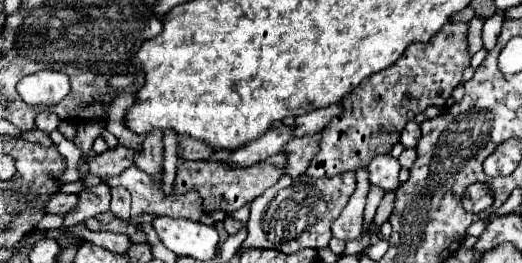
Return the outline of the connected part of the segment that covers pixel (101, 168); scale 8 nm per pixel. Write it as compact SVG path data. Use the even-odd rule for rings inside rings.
M116 145L108 149L106 153L100 153L88 161L90 173L98 177L108 177L108 175L120 175L120 171L126 171L128 167L134 165L134 155L128 151L124 145Z

